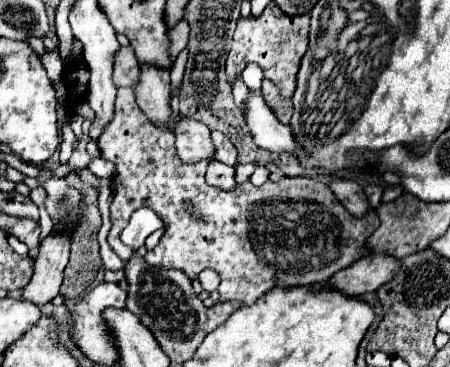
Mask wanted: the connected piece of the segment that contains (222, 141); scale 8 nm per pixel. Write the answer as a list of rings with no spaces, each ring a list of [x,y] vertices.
[[[212,132],[212,142],[216,148],[216,160],[224,162],[228,166],[234,166],[238,160],[238,150],[236,146],[230,142],[230,138],[224,132]]]

